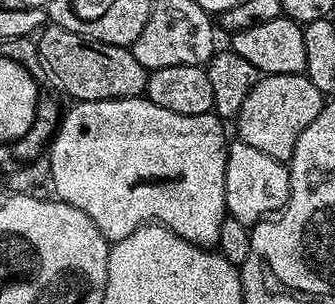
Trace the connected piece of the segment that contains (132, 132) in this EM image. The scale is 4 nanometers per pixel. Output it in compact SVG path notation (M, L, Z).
M142 96L77 102L64 111L61 125L57 127L48 145L49 174L52 193L60 201L79 208L103 232L110 243L131 236L146 224L160 224L171 232L183 236L196 246L216 247L226 220L225 177L227 176L226 123L210 112L199 116L183 116L167 112L159 104Z

